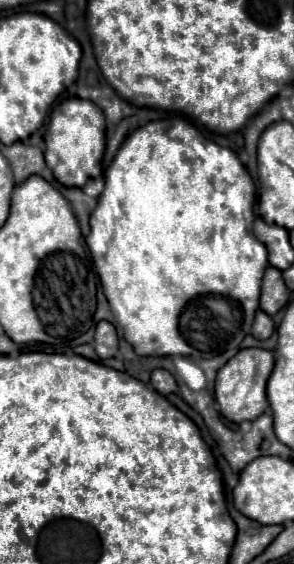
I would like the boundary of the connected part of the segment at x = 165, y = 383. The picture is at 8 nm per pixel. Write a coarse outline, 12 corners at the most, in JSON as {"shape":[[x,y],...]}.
{"shape":[[154,370],[150,384],[168,396],[178,390],[168,370]]}

